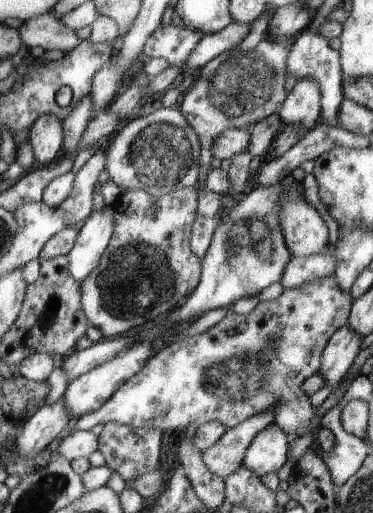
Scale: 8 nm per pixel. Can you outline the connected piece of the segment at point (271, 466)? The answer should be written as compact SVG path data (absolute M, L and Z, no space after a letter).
M274 422L253 435L243 455L243 463L257 476L276 472L286 461L290 438Z

